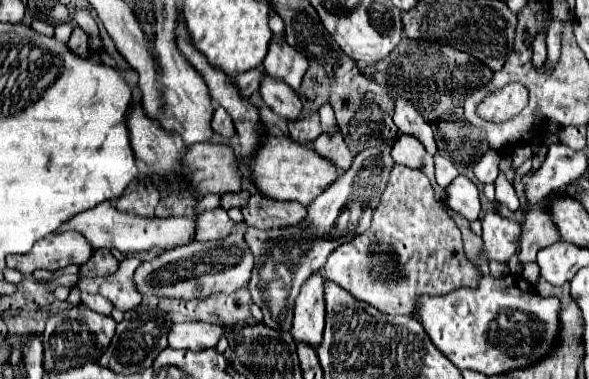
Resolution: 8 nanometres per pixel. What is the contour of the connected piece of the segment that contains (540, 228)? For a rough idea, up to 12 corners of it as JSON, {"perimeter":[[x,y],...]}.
{"perimeter":[[539,206],[521,226],[517,258],[535,262],[541,248],[559,240]]}

